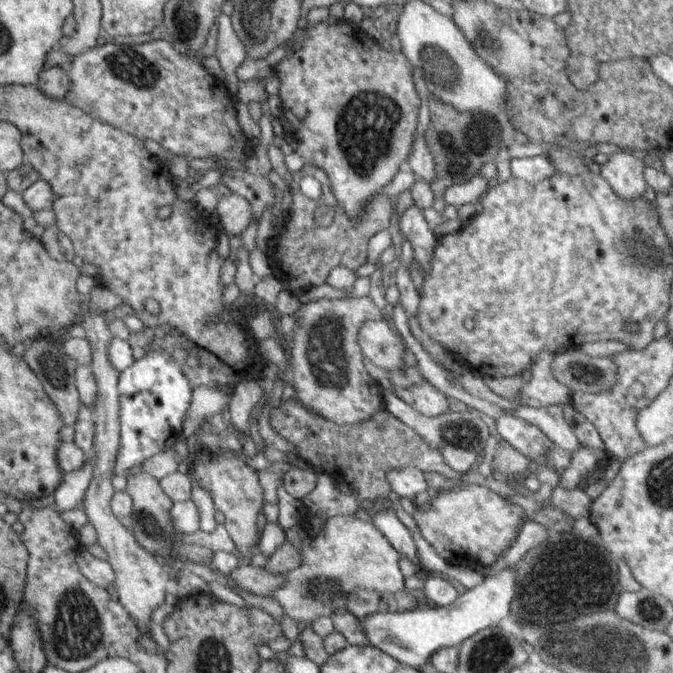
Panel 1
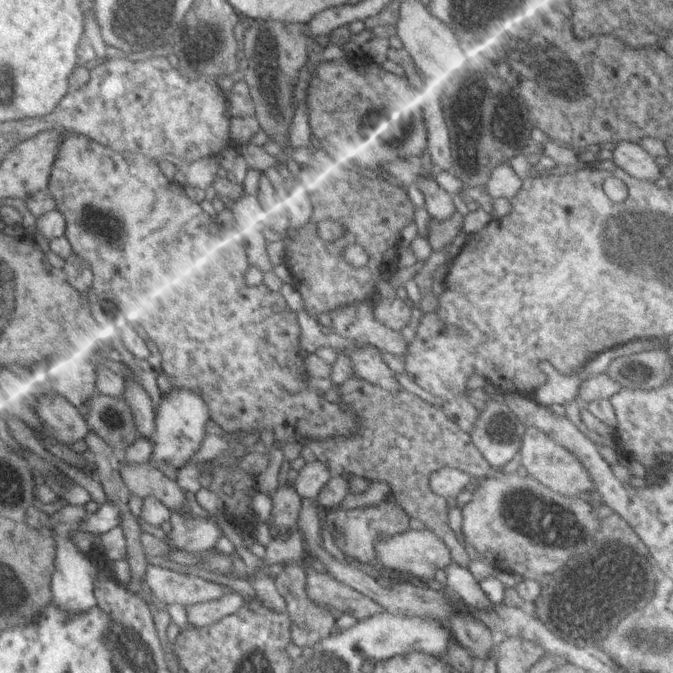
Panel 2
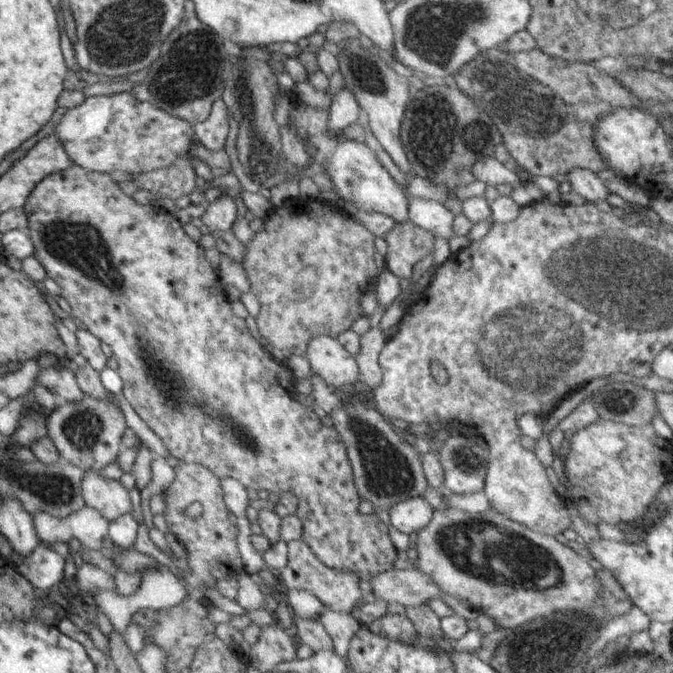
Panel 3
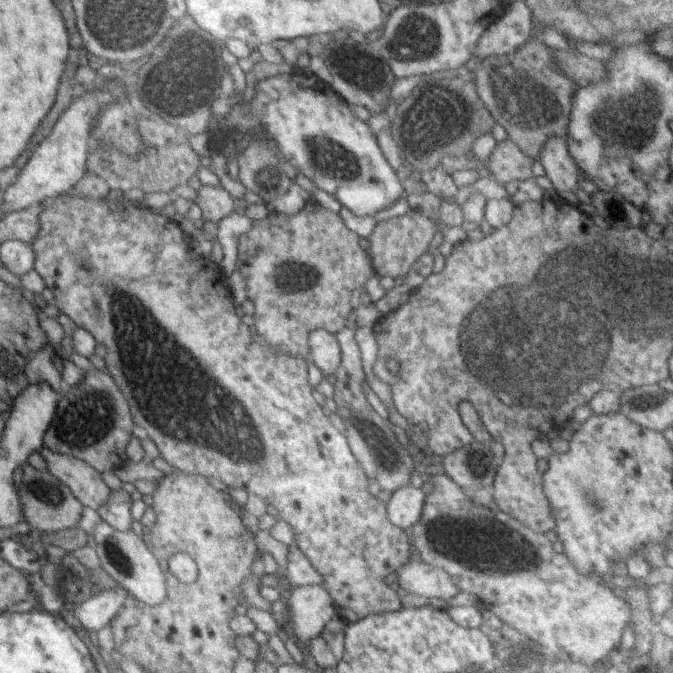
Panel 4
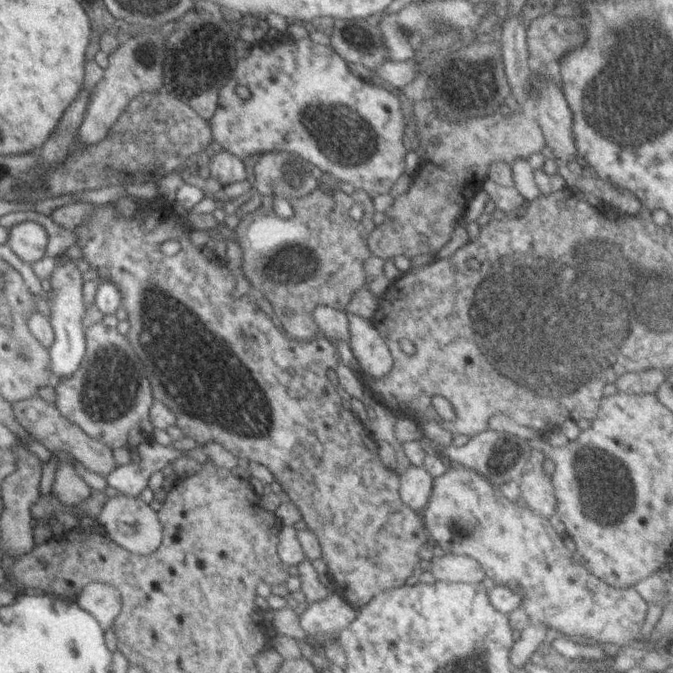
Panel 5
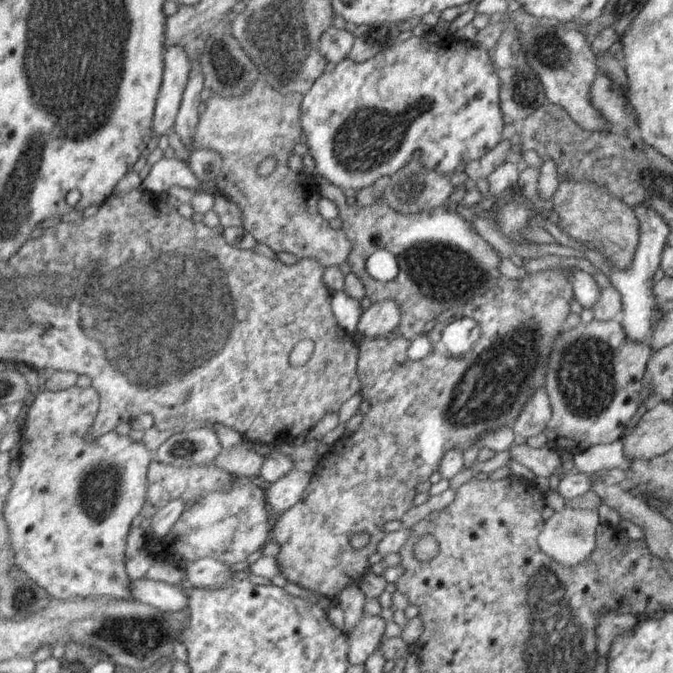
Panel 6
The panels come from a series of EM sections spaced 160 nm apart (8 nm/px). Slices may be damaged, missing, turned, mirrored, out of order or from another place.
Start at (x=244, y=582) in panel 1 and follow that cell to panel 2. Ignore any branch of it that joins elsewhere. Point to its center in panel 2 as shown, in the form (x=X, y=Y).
(x=320, y=587)

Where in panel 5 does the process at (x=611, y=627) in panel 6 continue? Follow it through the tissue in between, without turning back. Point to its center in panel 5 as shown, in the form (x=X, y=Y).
(x=103, y=601)

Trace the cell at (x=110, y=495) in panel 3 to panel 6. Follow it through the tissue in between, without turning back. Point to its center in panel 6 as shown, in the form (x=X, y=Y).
(x=664, y=426)

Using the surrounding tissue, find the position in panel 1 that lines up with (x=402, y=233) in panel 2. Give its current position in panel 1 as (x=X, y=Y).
(x=372, y=232)

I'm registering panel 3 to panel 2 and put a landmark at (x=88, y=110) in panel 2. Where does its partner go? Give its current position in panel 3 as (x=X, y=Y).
(x=68, y=135)

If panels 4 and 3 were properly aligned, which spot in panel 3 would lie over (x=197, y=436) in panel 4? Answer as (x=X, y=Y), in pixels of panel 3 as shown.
(x=198, y=436)

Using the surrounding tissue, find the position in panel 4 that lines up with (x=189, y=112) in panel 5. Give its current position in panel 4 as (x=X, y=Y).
(x=169, y=135)

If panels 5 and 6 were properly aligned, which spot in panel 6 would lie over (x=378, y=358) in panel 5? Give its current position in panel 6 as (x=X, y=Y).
(x=324, y=359)

